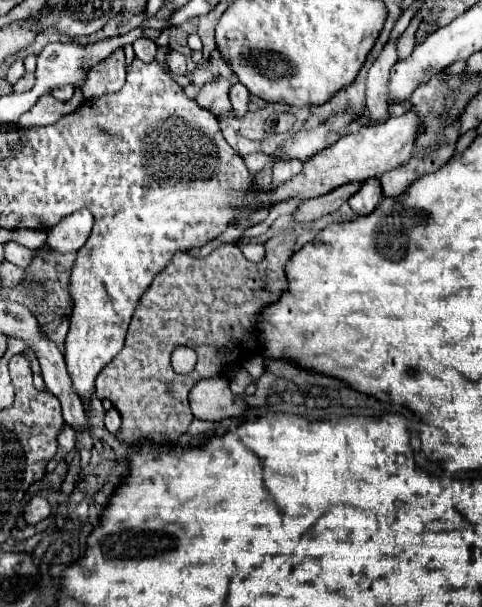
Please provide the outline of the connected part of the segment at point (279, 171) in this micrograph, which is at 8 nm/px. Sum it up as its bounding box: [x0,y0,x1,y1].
[273,159,303,187]

